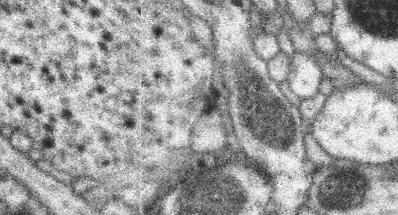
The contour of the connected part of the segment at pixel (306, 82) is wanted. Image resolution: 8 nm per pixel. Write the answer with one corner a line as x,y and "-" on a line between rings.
297,52
292,57
290,87
291,90
302,99
313,99
320,91
323,91
322,65
317,63
315,56
308,53

